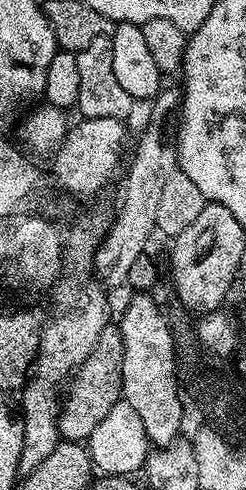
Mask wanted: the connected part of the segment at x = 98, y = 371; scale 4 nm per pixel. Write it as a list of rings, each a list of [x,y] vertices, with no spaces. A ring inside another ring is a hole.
[[[118,325],[104,326],[97,344],[71,376],[59,408],[59,432],[64,439],[70,442],[88,441],[93,430],[105,420],[114,404],[122,399],[120,357],[117,353],[122,346]]]

